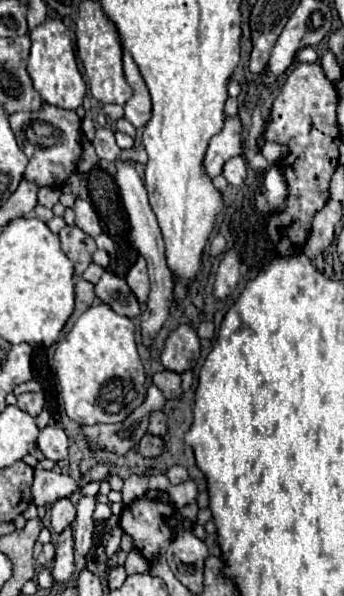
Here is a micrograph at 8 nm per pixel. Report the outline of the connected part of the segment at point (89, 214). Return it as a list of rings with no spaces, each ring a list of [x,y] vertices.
[[[76,199],[76,203],[74,203],[72,209],[74,209],[74,213],[76,213],[76,225],[78,225],[84,233],[88,233],[90,237],[98,237],[98,235],[102,233],[98,215],[96,215],[96,211],[94,211],[94,207],[92,207],[90,201],[86,201],[86,199]]]

